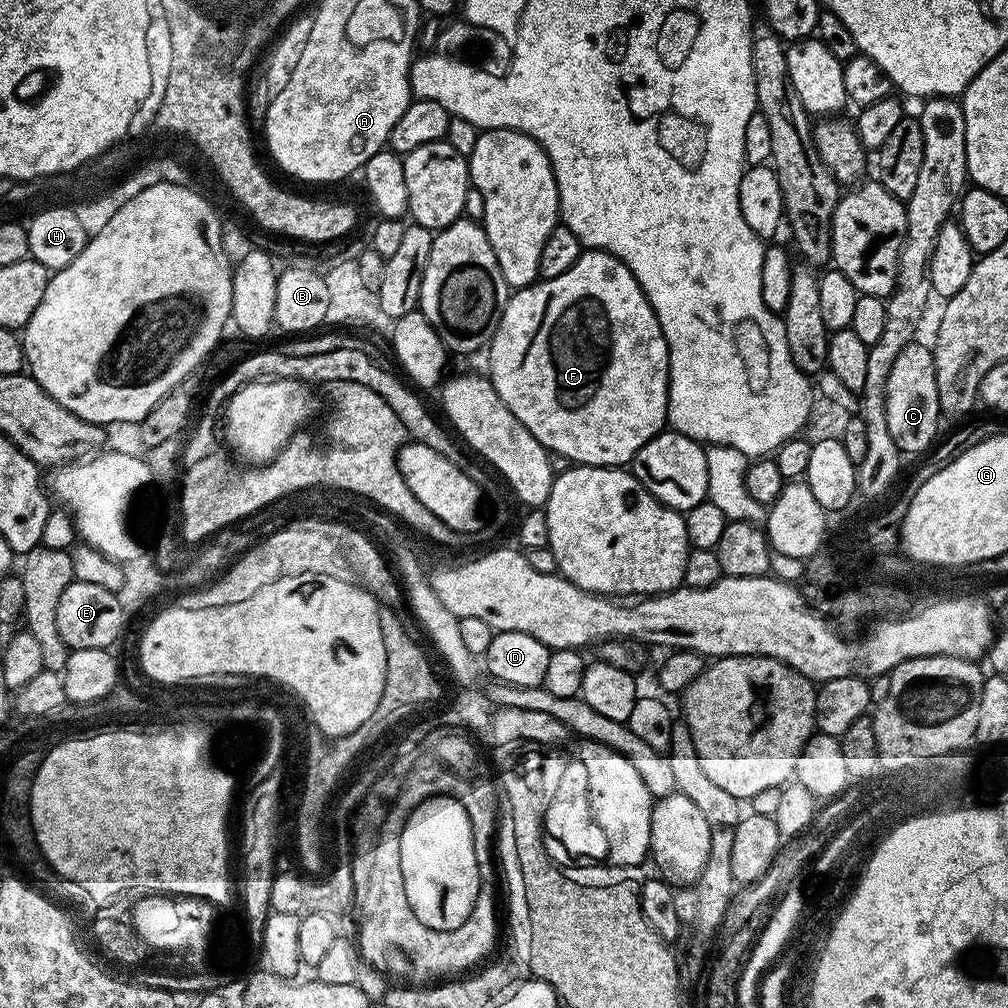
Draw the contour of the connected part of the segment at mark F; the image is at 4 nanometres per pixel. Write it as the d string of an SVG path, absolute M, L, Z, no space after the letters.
M595 250L581 251L578 262L566 270L566 274L558 274L558 278L533 282L526 288L517 288L509 295L508 305L502 314L496 333L487 345L487 375L496 387L496 393L506 402L506 406L534 434L534 438L549 453L564 456L573 465L590 464L594 468L619 468L631 465L634 454L650 442L660 432L665 431L668 424L668 343L662 334L662 326L646 298L646 294L633 278L631 270L618 258L608 252Z

